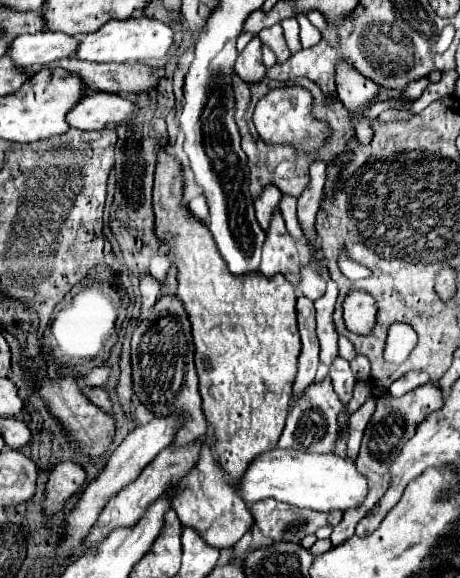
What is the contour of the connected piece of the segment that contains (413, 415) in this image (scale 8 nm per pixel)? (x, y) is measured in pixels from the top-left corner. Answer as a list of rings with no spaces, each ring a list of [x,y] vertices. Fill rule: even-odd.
[[[428,382],[428,384],[422,384],[418,388],[414,388],[412,392],[400,396],[400,398],[394,398],[394,396],[380,396],[376,398],[376,410],[364,430],[364,438],[362,438],[362,446],[360,446],[360,454],[356,458],[356,466],[358,466],[358,472],[362,476],[368,478],[368,494],[364,498],[364,502],[354,508],[354,510],[346,510],[344,516],[342,516],[342,522],[338,526],[334,526],[332,530],[332,546],[338,546],[342,544],[346,538],[350,538],[354,534],[354,528],[358,524],[358,520],[362,516],[366,516],[374,504],[378,502],[378,498],[382,498],[382,494],[386,492],[386,486],[388,486],[388,480],[390,480],[390,474],[386,474],[392,458],[396,458],[402,450],[402,446],[414,436],[416,428],[420,426],[420,422],[434,410],[442,408],[444,406],[444,392]]]

